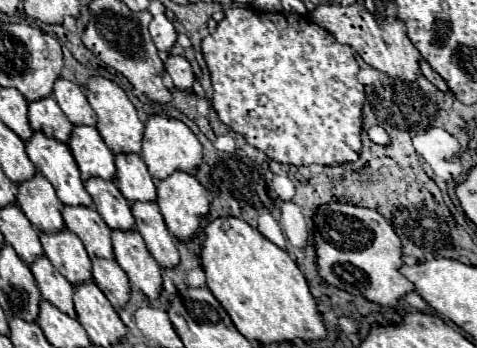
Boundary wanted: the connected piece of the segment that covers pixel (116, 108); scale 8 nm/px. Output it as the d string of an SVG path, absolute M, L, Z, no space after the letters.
M92 75L86 85L86 97L90 107L98 115L96 129L100 131L104 143L114 151L114 153L140 153L140 143L144 135L144 123L138 119L138 113L134 105L130 103L126 91L118 87L114 81L102 77L102 75Z

